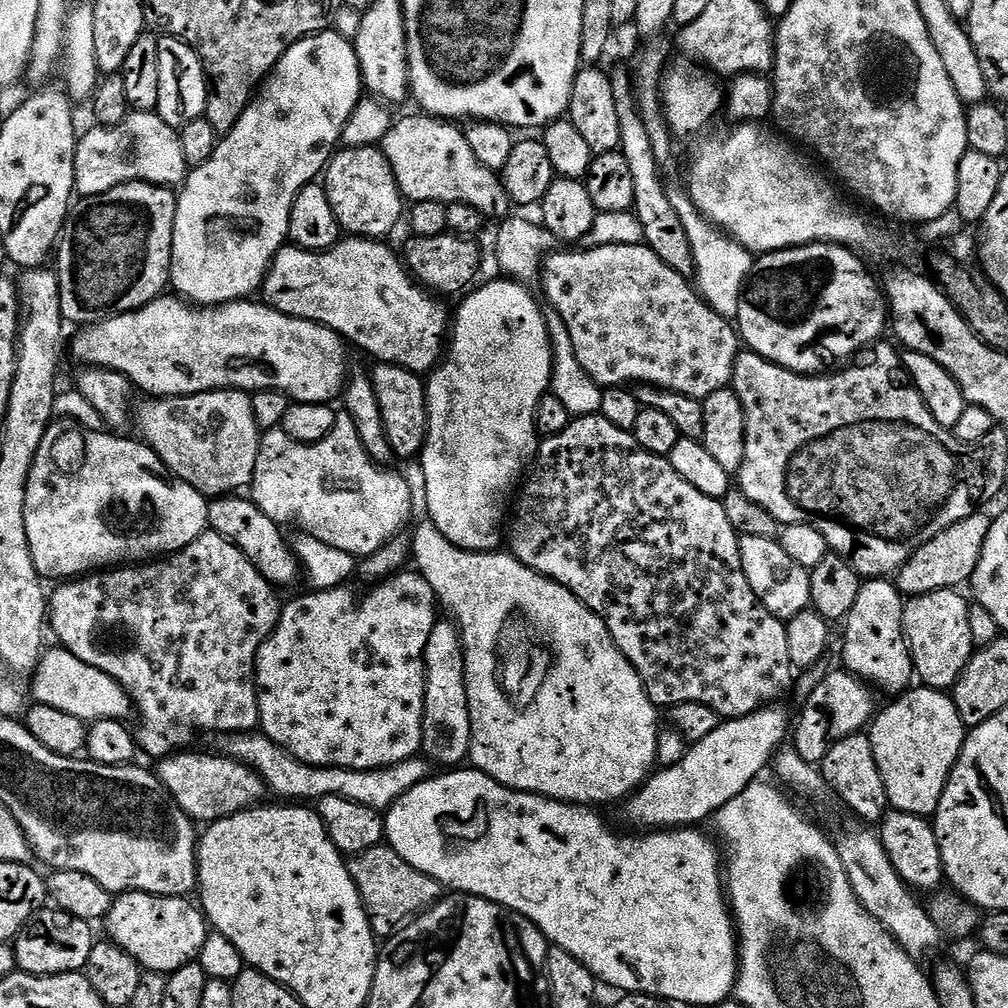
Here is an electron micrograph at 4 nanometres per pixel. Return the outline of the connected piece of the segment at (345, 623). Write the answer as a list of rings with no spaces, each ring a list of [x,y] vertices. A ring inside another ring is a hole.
[[[404,570],[397,575],[389,576],[383,582],[377,583],[372,588],[373,592],[369,596],[359,600],[354,593],[351,592],[348,586],[332,588],[328,591],[312,590],[309,591],[309,596],[300,596],[297,600],[292,600],[283,605],[280,613],[280,621],[275,632],[269,636],[267,642],[260,647],[259,654],[256,655],[256,697],[258,698],[258,706],[260,707],[260,722],[259,727],[262,729],[263,735],[268,736],[280,748],[284,749],[289,756],[295,760],[301,760],[304,764],[311,765],[314,768],[345,768],[346,770],[354,770],[355,772],[369,772],[375,768],[389,768],[403,760],[411,760],[421,751],[423,742],[423,724],[424,724],[424,651],[426,650],[426,642],[430,638],[430,634],[434,630],[434,626],[438,622],[438,601],[434,590],[430,590],[430,582],[426,582],[423,576],[415,570]]]

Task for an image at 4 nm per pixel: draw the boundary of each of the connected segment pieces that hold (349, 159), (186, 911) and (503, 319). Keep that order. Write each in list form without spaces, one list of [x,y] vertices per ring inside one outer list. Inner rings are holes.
[[[379,147],[349,148],[337,151],[322,173],[322,183],[330,198],[330,206],[345,233],[356,238],[388,238],[396,228],[400,215],[405,215],[406,199],[395,180],[394,170]]]
[[[145,892],[119,893],[106,913],[111,941],[134,957],[143,971],[165,975],[185,968],[199,957],[210,936],[203,911],[189,902],[185,897],[167,897],[164,901]]]
[[[501,278],[502,280],[492,280],[489,284],[481,286],[477,292],[469,291],[463,297],[460,309],[454,312],[454,323],[450,330],[458,330],[458,338],[462,340],[472,340],[476,342],[476,354],[466,354],[466,358],[456,358],[458,364],[466,368],[466,374],[478,374],[478,384],[470,382],[468,384],[426,384],[428,393],[428,439],[424,443],[424,451],[419,457],[418,464],[424,467],[424,500],[428,503],[430,522],[442,530],[442,534],[450,542],[454,542],[465,552],[495,552],[502,544],[502,537],[506,532],[506,519],[504,515],[509,515],[508,490],[512,485],[519,485],[524,472],[524,460],[535,461],[536,454],[540,450],[542,443],[536,427],[536,414],[540,408],[540,400],[549,391],[553,375],[553,351],[552,340],[548,333],[548,321],[546,312],[536,305],[536,300],[527,292],[529,290],[523,283],[514,279]]]

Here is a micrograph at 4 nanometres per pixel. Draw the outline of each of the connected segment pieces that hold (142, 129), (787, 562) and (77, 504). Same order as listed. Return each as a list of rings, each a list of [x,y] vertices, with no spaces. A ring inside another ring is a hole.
[[[131,111],[122,123],[111,127],[92,128],[85,136],[83,133],[76,142],[76,192],[79,195],[99,198],[111,188],[134,181],[174,188],[187,179],[187,173],[179,131],[163,122],[162,118],[153,112]]]
[[[741,535],[740,553],[747,587],[754,590],[754,594],[774,614],[785,622],[794,619],[798,613],[811,605],[811,578],[809,569],[796,564],[782,550],[779,539],[768,536]]]
[[[52,430],[45,431],[40,449],[36,451],[36,460],[32,463],[32,470],[26,486],[26,538],[30,546],[32,561],[36,573],[45,581],[67,582],[73,578],[83,577],[85,574],[95,573],[97,570],[108,570],[113,566],[128,566],[133,562],[148,562],[153,558],[164,558],[173,552],[181,552],[190,542],[194,542],[203,532],[209,531],[208,505],[209,501],[194,486],[184,480],[177,479],[165,467],[154,449],[148,447],[139,439],[123,440],[123,435],[113,434],[111,431],[90,432],[82,430],[78,436],[65,436],[62,431],[57,435]]]

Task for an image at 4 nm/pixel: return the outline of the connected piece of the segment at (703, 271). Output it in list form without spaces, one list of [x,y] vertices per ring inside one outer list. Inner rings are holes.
[[[669,185],[667,196],[677,210],[684,230],[688,234],[693,250],[696,282],[700,294],[712,309],[725,318],[734,318],[737,314],[736,306],[740,304],[743,291],[751,275],[754,263],[753,255],[747,248],[741,247],[732,237],[720,231],[711,221],[705,219],[692,203],[692,199],[681,187]]]

